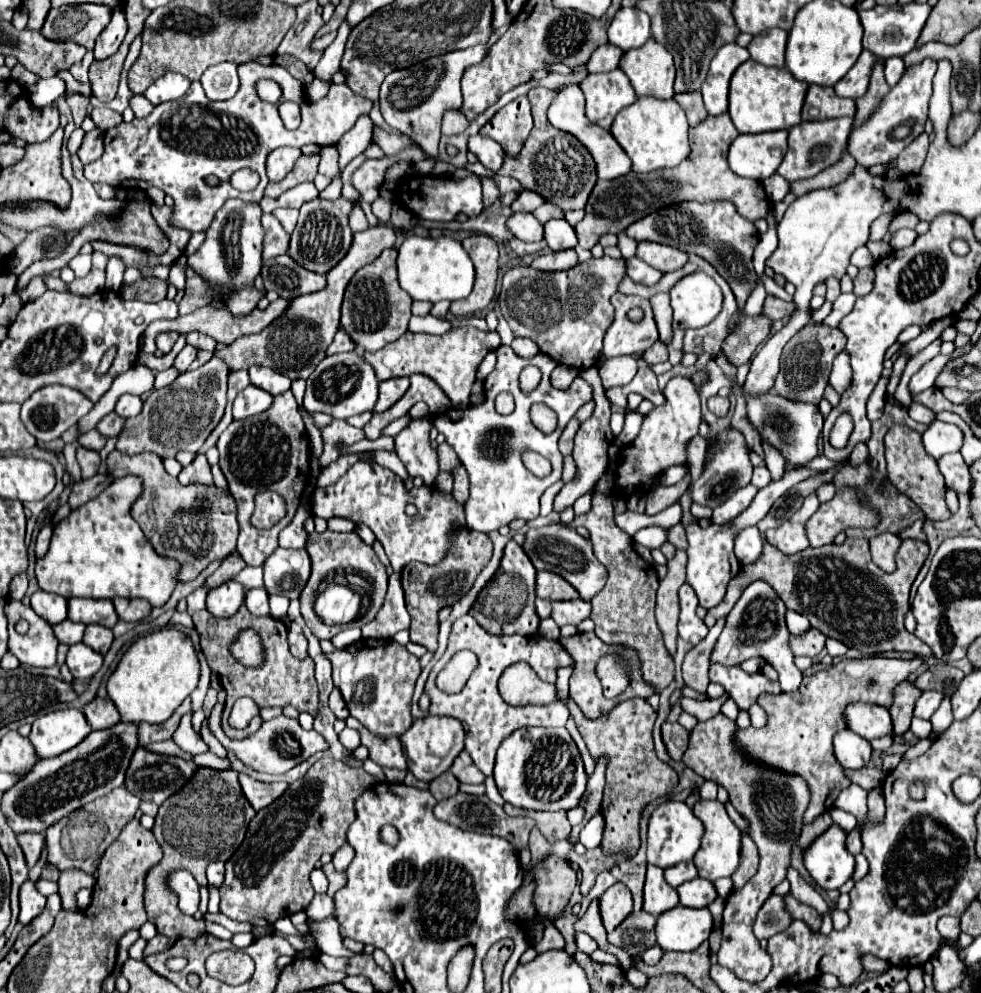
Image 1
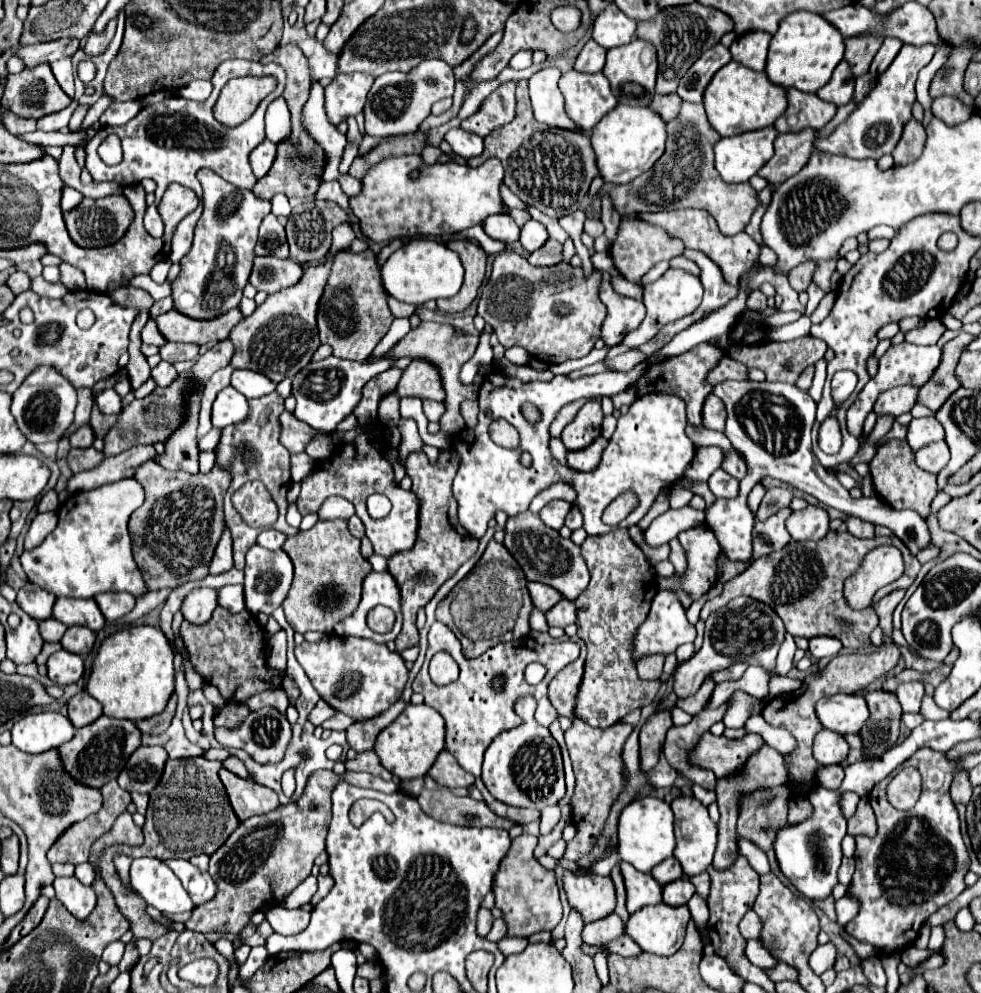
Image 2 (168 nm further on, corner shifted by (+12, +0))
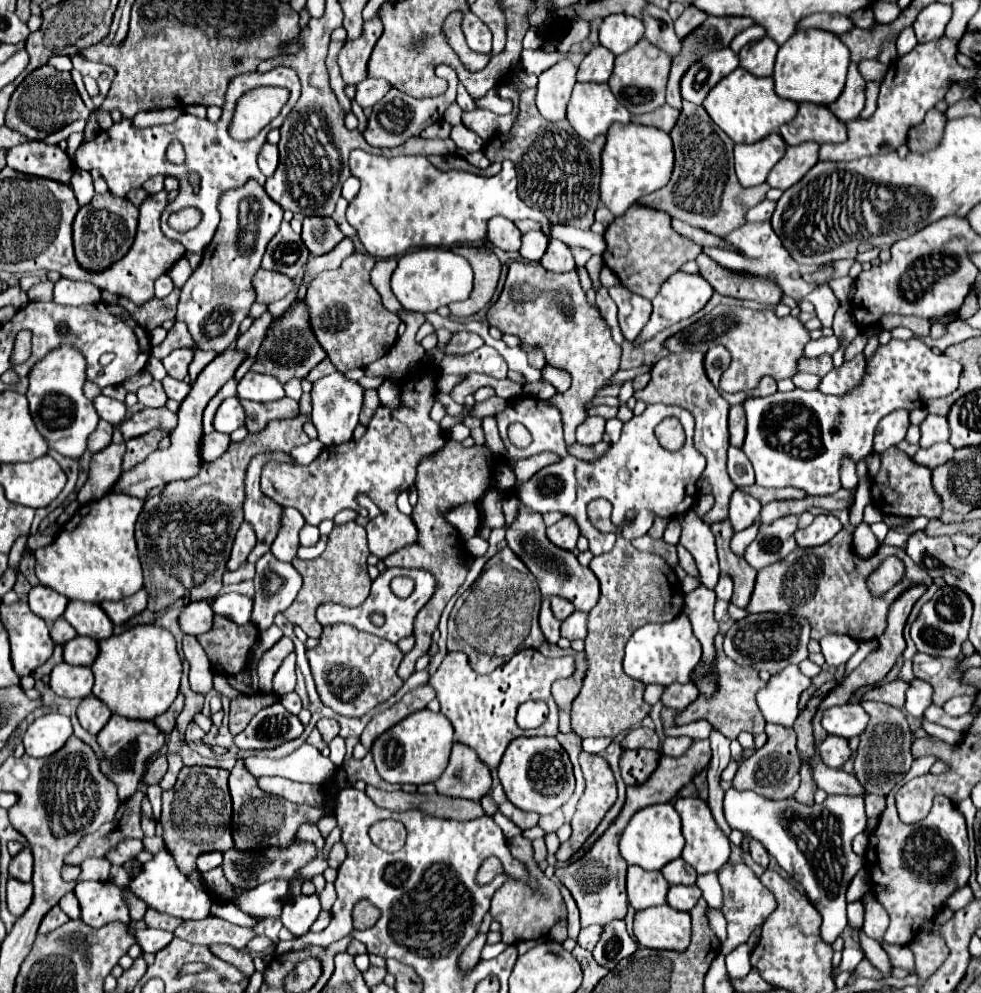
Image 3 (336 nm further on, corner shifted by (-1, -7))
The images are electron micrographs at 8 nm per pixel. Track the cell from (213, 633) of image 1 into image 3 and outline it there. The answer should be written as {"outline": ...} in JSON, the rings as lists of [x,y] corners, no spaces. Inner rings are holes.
{"outline":[[[215,615],[213,629],[197,635],[197,641],[205,649],[213,671],[225,677],[233,677],[247,667],[251,647],[257,643],[259,629],[253,623],[237,625],[231,619]]]}

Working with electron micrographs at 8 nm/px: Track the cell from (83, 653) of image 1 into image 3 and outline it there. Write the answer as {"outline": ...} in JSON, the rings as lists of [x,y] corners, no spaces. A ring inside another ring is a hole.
{"outline":[[[63,661],[57,667],[53,667],[49,685],[61,697],[69,697],[69,699],[73,699],[73,697],[79,697],[79,699],[89,697],[91,687],[93,687],[91,667],[69,665],[69,663]]]}

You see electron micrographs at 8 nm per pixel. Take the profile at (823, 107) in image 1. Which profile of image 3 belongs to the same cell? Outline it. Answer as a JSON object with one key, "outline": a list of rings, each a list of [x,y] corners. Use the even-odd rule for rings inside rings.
{"outline":[[[799,103],[799,113],[791,121],[797,129],[797,137],[801,141],[817,141],[823,143],[841,143],[847,139],[847,127],[841,119],[837,119],[827,105],[817,103]]]}

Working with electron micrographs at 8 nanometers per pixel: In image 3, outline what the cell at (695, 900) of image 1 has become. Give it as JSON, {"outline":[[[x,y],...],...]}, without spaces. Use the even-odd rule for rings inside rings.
{"outline":[[[673,885],[669,887],[667,903],[677,911],[691,911],[701,899],[701,889],[697,885]]]}

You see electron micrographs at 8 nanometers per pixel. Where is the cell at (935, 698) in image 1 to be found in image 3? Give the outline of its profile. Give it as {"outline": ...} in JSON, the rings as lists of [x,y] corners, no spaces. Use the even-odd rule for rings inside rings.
{"outline":[[[921,679],[911,681],[911,687],[907,689],[907,703],[905,703],[907,713],[911,713],[913,717],[923,717],[925,709],[931,705],[931,697],[933,697],[933,687],[927,681]]]}

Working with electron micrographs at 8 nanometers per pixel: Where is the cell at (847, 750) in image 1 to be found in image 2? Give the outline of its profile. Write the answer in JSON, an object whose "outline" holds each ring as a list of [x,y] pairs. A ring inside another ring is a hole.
{"outline":[[[820,730],[814,738],[812,750],[818,764],[828,766],[828,764],[840,764],[848,756],[850,746],[840,734],[834,734],[832,730]]]}

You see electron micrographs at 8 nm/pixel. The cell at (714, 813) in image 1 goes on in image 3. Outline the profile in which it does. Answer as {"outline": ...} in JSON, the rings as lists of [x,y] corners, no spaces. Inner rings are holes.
{"outline":[[[683,797],[677,799],[675,809],[683,821],[683,837],[685,837],[685,849],[681,853],[681,857],[699,873],[711,873],[711,871],[719,871],[727,861],[729,861],[729,839],[727,835],[721,831],[721,827],[717,825],[717,821],[713,819],[709,805],[705,801],[701,801],[699,797]]]}

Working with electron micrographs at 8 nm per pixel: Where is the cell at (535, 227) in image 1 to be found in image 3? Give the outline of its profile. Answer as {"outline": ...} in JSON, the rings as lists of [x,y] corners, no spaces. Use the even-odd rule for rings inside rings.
{"outline":[[[503,217],[491,219],[487,229],[487,239],[503,251],[519,251],[521,247],[521,231],[515,227],[513,221]]]}

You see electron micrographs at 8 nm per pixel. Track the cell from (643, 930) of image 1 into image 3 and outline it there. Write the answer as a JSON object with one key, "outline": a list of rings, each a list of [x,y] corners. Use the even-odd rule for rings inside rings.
{"outline":[[[601,925],[585,927],[585,929],[581,929],[577,943],[579,943],[579,945],[583,945],[587,951],[593,951],[593,949],[595,949],[595,945],[597,945],[597,941],[601,939],[601,933],[603,933],[603,927],[601,927]]]}

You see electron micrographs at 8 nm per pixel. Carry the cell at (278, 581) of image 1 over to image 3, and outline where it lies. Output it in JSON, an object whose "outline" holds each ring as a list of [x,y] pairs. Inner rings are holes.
{"outline":[[[265,553],[257,561],[255,575],[255,599],[251,621],[263,631],[273,625],[277,613],[285,611],[297,597],[303,577],[291,563],[275,559],[275,555]]]}

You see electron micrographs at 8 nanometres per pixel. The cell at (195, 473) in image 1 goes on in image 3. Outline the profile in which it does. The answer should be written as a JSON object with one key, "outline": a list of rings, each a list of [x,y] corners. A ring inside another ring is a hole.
{"outline":[[[227,349],[225,353],[217,355],[199,373],[199,377],[195,379],[187,399],[181,403],[181,407],[177,411],[179,423],[177,423],[177,427],[171,433],[171,447],[165,449],[165,451],[157,449],[143,463],[139,463],[131,471],[123,473],[119,477],[119,481],[117,481],[117,485],[113,487],[115,493],[129,493],[129,495],[145,499],[147,491],[153,489],[153,487],[163,487],[165,483],[175,481],[175,479],[191,479],[191,477],[195,477],[199,473],[199,469],[203,465],[203,459],[201,459],[201,441],[203,441],[203,423],[201,423],[201,419],[203,419],[203,411],[205,411],[207,403],[215,397],[215,393],[235,375],[235,371],[237,371],[237,367],[241,365],[243,359],[245,359],[245,355],[241,351]]]}

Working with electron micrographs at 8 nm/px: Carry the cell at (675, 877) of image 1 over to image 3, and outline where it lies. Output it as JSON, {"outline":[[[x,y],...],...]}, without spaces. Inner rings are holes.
{"outline":[[[681,857],[673,863],[667,863],[661,873],[669,885],[693,885],[697,879],[697,873]]]}

